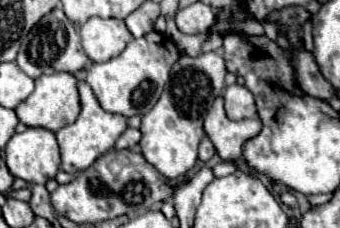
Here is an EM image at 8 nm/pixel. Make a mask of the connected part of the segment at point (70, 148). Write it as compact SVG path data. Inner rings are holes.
M85 81L77 83L79 95L81 95L81 113L77 117L77 121L73 125L65 125L63 129L59 129L57 141L59 141L59 149L61 149L61 169L67 173L79 173L87 167L91 167L95 163L95 159L99 159L103 153L107 153L109 149L115 147L115 141L119 139L119 135L129 127L127 119L123 115L115 115L115 113L107 113L101 109L99 101L95 99L91 87Z

